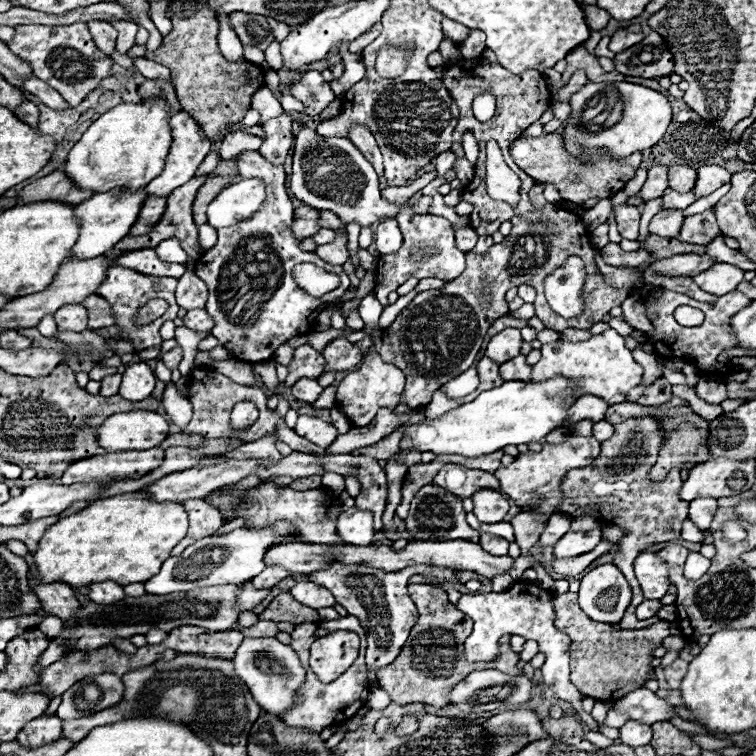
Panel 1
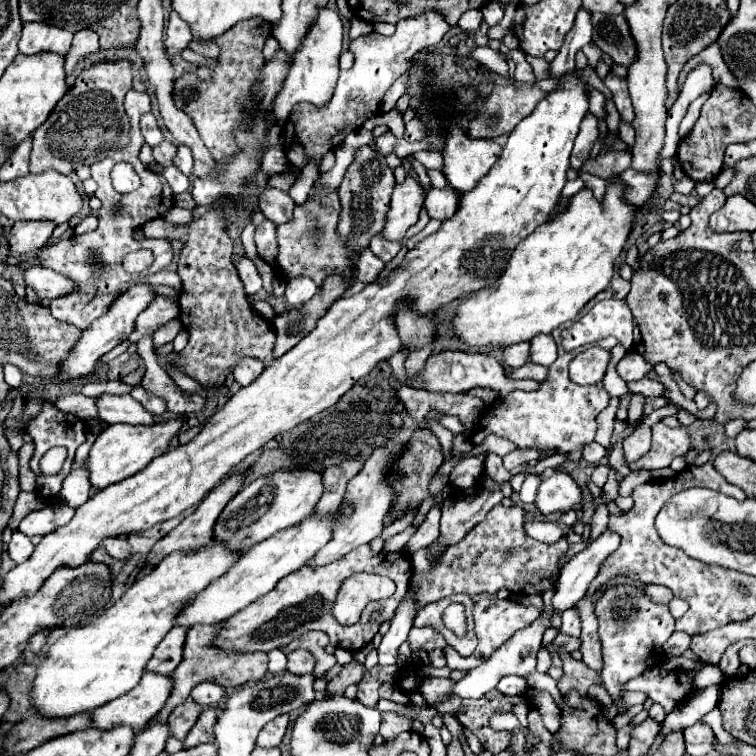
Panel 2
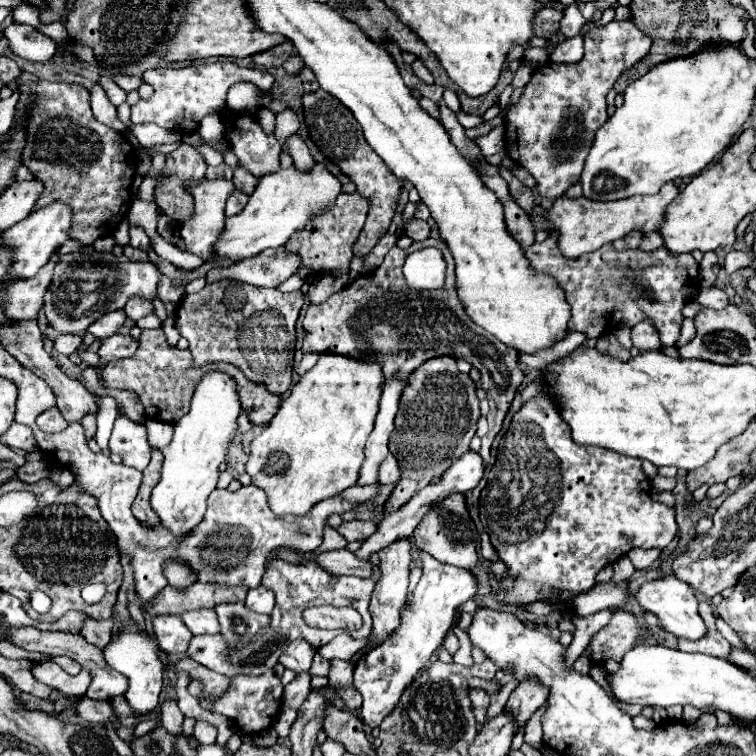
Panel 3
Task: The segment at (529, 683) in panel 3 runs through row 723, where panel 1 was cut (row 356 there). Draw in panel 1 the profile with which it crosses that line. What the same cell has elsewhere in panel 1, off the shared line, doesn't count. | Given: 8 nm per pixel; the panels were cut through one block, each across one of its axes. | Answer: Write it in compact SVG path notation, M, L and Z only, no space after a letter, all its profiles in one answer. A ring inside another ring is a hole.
M516 356L510 358L508 362L500 364L500 376L504 380L512 380L512 378L524 378L524 382L528 382L532 378L532 366L526 362L526 356Z

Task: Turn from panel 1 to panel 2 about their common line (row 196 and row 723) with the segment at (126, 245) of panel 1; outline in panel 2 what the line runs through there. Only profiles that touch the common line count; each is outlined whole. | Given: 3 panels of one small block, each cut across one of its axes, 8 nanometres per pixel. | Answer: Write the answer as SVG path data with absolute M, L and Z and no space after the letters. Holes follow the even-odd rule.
M192 700L176 706L168 718L168 728L172 728L172 736L178 740L184 740L186 734L190 732L190 728L196 724L200 712L202 712L202 708L198 704L194 704Z

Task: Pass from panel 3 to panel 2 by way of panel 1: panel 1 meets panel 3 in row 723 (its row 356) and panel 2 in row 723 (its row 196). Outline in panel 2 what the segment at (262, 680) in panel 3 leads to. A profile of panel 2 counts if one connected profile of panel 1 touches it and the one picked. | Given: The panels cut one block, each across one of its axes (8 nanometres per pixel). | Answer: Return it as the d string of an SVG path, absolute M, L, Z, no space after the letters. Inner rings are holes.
M280 714L280 716L276 716L274 720L270 720L270 722L260 730L260 734L258 734L258 738L256 738L256 746L262 746L262 748L280 746L288 724L290 724L290 714Z

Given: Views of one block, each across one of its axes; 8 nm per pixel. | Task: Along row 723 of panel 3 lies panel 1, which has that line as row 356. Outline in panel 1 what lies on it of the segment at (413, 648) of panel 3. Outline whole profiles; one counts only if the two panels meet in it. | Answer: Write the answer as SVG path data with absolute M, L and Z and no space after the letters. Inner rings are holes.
M368 352L356 372L350 372L340 384L338 384L338 396L336 396L336 406L346 414L346 418L356 426L368 426L376 412L380 408L396 408L400 402L400 394L404 390L404 380L406 376L402 374L400 368L396 368L390 362L384 362L378 352Z

